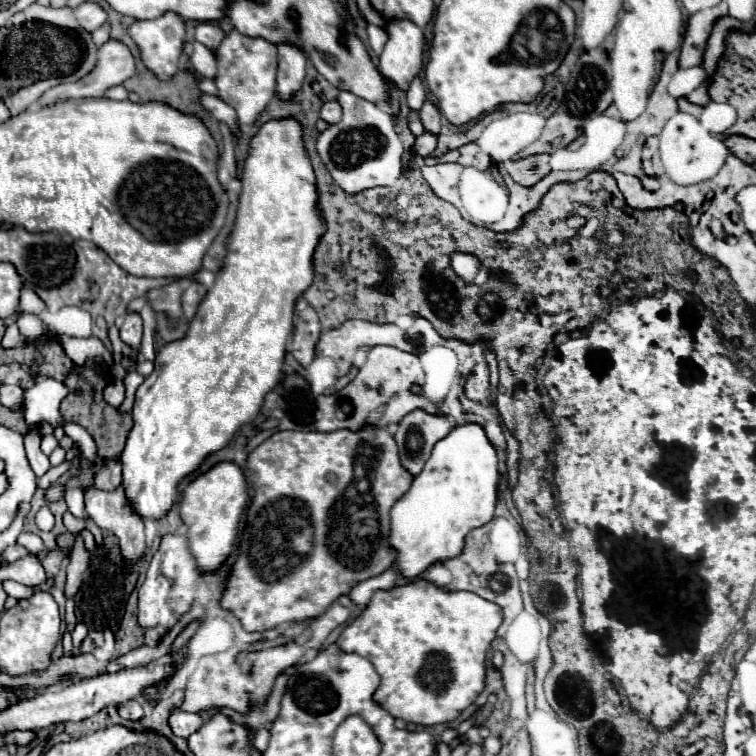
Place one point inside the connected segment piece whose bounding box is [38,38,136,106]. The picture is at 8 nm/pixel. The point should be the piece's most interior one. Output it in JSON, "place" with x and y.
{"place":[115,64]}

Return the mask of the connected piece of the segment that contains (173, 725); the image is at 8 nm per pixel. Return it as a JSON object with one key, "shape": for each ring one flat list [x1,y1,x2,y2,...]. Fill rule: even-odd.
{"shape":[[176,710,170,714,168,718,168,726,170,730,180,736,180,738,188,738,192,732,196,732,200,726,202,726,202,716,200,714,192,714,192,712,182,712,182,710]]}

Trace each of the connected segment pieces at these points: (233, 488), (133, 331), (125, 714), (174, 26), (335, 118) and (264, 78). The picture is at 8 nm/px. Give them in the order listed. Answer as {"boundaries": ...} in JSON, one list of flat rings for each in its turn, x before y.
{"boundaries":[[[224,460,210,470,198,474,182,492,178,504,180,518,188,526,188,544,196,558,198,570,216,570,232,552,236,542,236,526,248,502,248,486,242,468,236,462]],[[126,312,122,326,120,326,120,338,134,346,140,348,140,340,142,340,142,318,138,312]],[[140,698,132,700,128,704,122,704,118,710,120,710,120,716,124,720,140,720,140,718,144,718,144,708,142,708,142,700]],[[172,12,156,20,138,20,130,26,130,34,140,46,142,62,162,80,178,70,184,32,184,20]],[[328,100,328,102,324,102,324,106,322,106,322,110,320,110,320,116,322,116,326,122,330,122,330,124,340,122,340,118,342,118,340,102,336,102,336,100]],[[236,28,230,30,220,48,218,48,218,76,216,86,220,92,220,100,230,104,238,112,240,126,254,124,258,114,264,112,268,102,274,98,276,90,276,44,264,40,264,38,248,38,240,34]]]}

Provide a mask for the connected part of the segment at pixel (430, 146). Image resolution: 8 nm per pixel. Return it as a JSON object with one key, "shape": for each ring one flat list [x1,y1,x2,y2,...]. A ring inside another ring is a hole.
{"shape":[[424,132,424,134,420,134,420,136,416,138,414,152,416,152,418,156,430,156,430,154,434,152,436,144,438,144,438,136,436,136,436,134,428,134,428,132]]}

